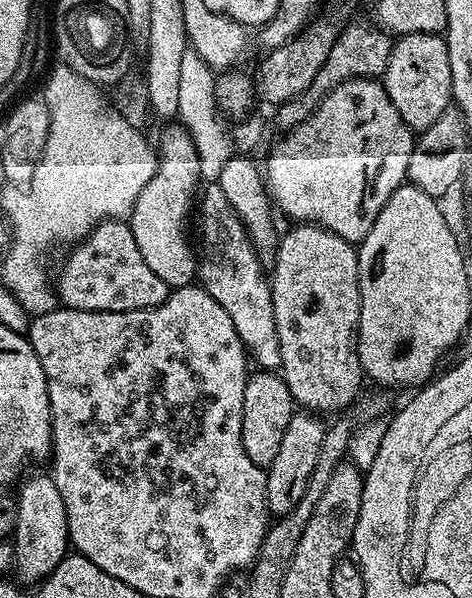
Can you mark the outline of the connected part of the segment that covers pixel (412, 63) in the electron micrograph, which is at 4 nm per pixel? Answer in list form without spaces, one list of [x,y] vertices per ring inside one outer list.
[[[403,34],[390,47],[384,85],[396,112],[411,131],[427,130],[452,106],[452,68],[448,68],[448,48],[442,34]]]

